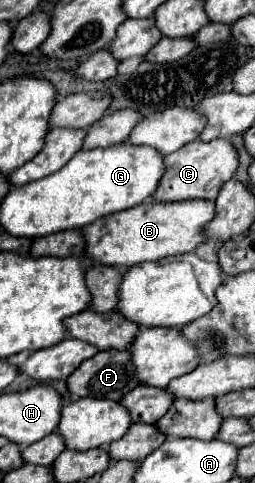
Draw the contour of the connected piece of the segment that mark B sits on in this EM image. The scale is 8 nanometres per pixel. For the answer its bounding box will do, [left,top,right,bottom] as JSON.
[82,201,214,267]

